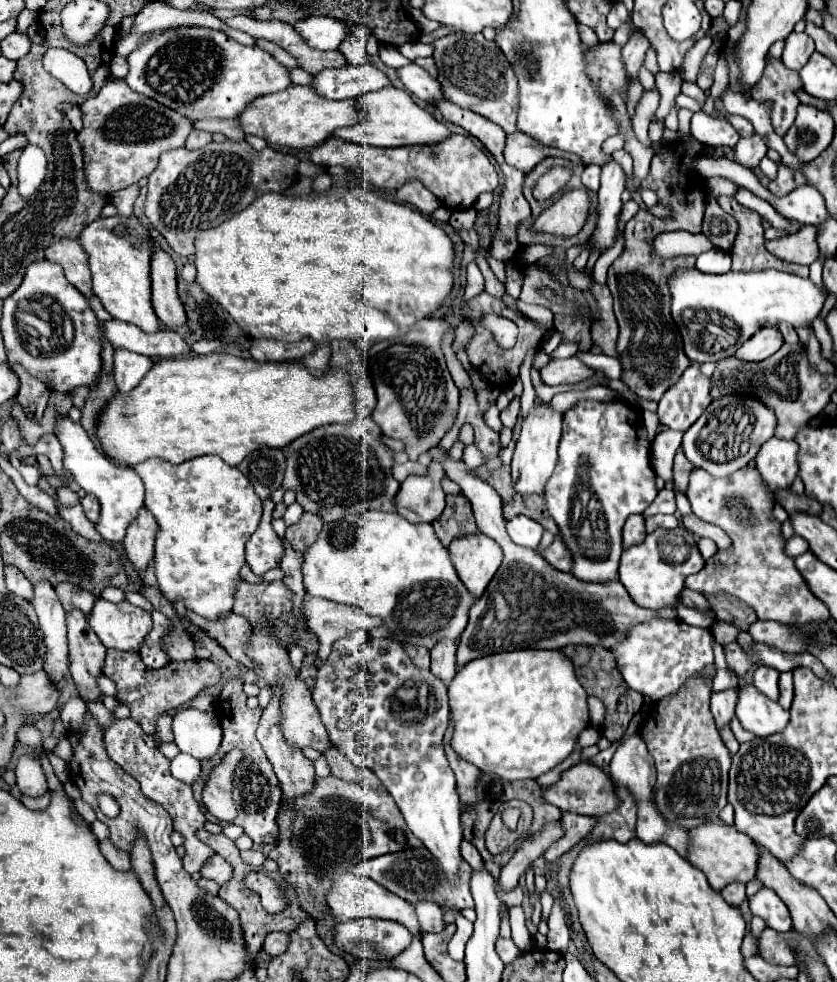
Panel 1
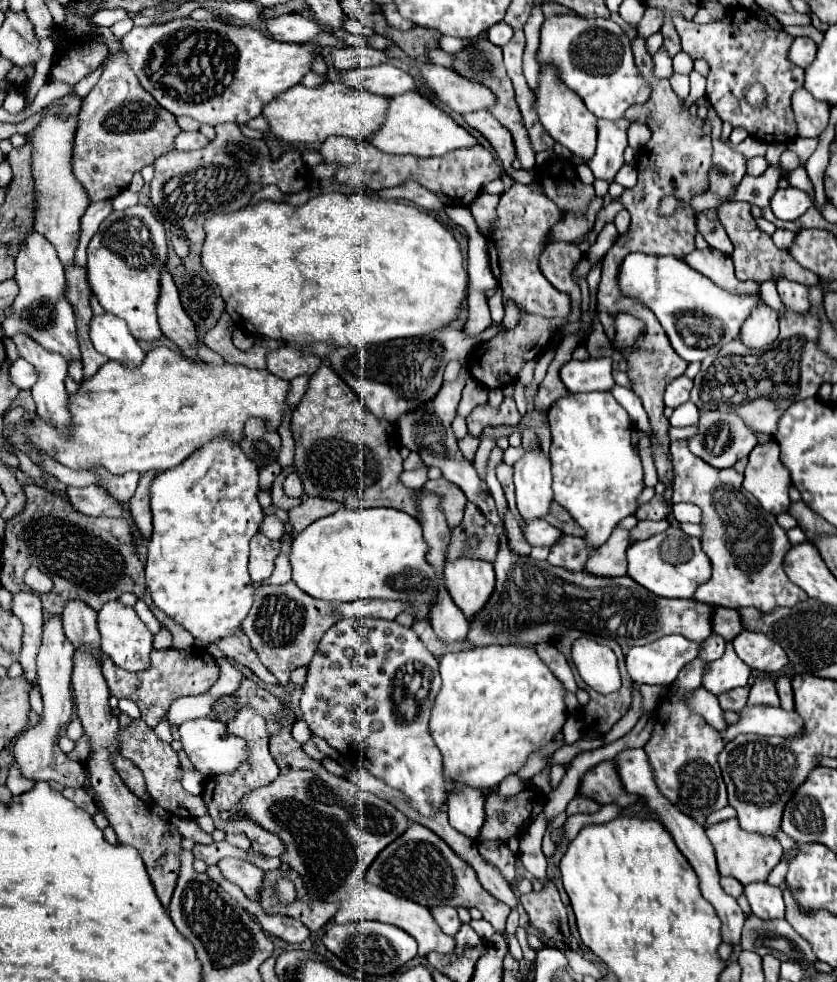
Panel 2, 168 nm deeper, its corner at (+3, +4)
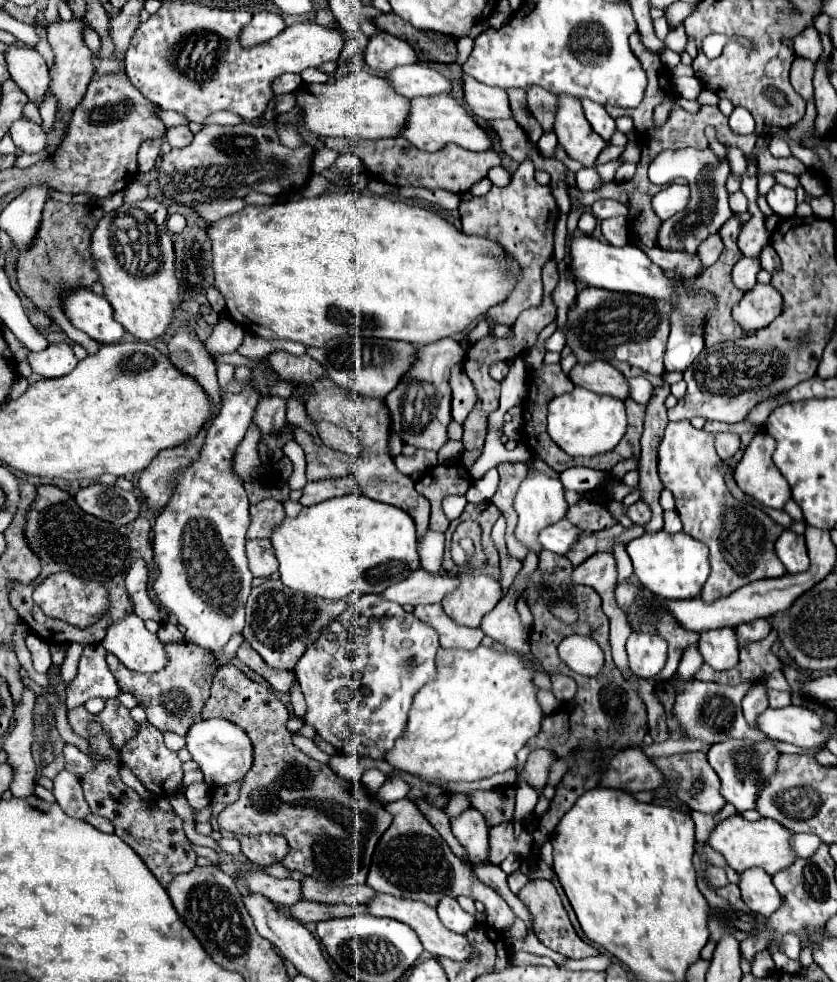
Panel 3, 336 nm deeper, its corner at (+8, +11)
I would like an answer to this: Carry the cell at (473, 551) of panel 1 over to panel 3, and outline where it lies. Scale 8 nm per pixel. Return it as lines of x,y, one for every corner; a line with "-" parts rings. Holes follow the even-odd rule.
460,574
460,584
456,590
442,598
444,612
462,626
478,628
484,614
488,614
504,596
498,580
480,574

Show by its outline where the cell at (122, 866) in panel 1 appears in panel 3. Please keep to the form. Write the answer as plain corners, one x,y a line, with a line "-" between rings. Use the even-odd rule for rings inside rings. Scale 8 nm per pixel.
96,814
86,816
86,822
90,822
90,824
92,824
94,828
98,828
100,832
114,832
112,824
110,824
106,818
100,818
100,816
96,816

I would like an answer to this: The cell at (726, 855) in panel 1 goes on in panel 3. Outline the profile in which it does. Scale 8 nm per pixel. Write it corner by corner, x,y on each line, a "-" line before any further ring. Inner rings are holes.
734,814
726,820
722,820
708,838
708,844
720,852
726,860
726,864
736,870
736,872
744,872
748,868
762,868
768,874
776,874
780,868
786,868
788,864
792,864
792,852
788,848
788,840
792,840
792,832
788,832
782,824
776,824
770,818
760,818
756,822
750,822
746,818
742,818
740,814

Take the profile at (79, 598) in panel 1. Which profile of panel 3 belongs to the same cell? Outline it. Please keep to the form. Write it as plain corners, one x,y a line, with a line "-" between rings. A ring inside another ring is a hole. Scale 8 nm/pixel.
86,644
80,656
78,674
66,684
66,708
84,704
88,698
116,698
120,692
112,672
106,664
106,650
102,644

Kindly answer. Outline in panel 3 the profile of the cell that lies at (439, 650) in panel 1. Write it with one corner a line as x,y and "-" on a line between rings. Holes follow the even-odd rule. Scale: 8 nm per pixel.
428,530
418,542
420,566
430,574
438,574
442,566
442,554
444,554
444,534

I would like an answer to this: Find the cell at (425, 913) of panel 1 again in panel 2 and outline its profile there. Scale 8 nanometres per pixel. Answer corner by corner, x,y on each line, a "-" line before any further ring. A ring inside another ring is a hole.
435,907
435,909
431,909
431,913
433,913
435,921
439,923
439,927
443,929
445,935
455,937
457,931
459,931
459,927
463,925
455,907

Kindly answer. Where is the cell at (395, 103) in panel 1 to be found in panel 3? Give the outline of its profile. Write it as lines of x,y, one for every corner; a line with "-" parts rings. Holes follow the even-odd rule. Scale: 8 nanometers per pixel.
450,94
412,98
406,124
400,130
400,138
406,138
410,144
414,144
418,150
424,150
424,152
436,152
450,142
476,152
490,148
488,134
474,122
472,114
468,114
466,108
458,104

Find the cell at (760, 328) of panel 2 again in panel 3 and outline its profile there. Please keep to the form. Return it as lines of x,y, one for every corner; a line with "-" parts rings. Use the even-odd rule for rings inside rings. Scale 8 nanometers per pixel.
756,284
732,310
732,318
746,334
754,334
768,326
780,314
780,308
782,296
770,284

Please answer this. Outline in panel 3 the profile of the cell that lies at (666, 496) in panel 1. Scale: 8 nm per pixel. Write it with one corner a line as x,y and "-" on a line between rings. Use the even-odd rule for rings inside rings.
638,500
636,504
632,504
628,508
628,518
634,524
648,524
650,522
650,516
652,516
652,510
650,510
650,506
644,500

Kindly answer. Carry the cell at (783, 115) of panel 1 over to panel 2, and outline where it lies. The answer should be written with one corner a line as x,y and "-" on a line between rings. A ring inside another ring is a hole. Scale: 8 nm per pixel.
729,7
725,17
717,23
697,25
681,21
679,35
685,53
701,57
709,63
711,71
707,77
707,99
723,121
729,121
733,127
745,127
753,137
767,143
789,143
797,137
791,95
795,89
803,87
803,69
787,59
793,35
761,23
757,15
745,7
-
751,83
759,83
765,89
767,97
761,107
751,107
745,99
745,91

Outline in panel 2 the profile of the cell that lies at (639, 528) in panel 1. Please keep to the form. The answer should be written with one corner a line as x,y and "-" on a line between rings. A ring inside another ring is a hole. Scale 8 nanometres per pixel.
631,515
623,519
613,535
607,539
605,547
599,547
587,561
587,571
591,575
605,575
605,577
621,577
627,575
627,559
625,551
629,547
629,529
637,523
637,519

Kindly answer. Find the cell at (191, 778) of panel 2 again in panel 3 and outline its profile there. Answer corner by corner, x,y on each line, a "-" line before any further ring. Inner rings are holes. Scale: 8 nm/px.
190,784
186,788
186,798
188,798
188,804
194,810
206,808
210,804
210,788
208,786
202,786
202,784

